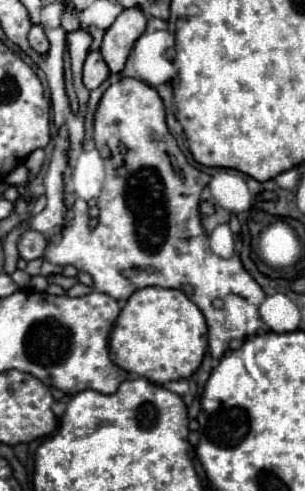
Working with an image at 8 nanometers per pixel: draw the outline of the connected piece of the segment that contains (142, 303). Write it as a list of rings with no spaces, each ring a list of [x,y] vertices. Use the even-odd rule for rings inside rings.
[[[138,289],[122,307],[112,335],[110,359],[124,371],[136,373],[156,385],[190,379],[208,349],[206,321],[202,311],[176,289]]]

